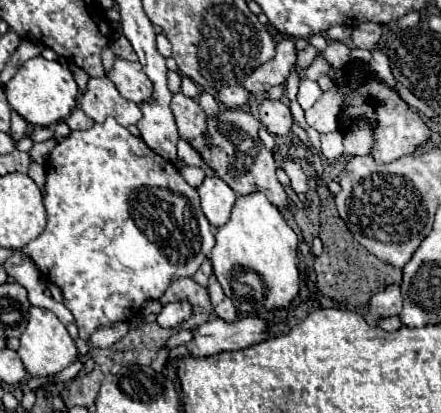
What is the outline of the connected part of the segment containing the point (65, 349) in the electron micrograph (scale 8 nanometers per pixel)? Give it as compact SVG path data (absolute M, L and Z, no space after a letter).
M31 307L27 329L21 335L21 347L17 353L31 377L51 377L51 375L63 371L75 359L77 347L73 345L73 339L69 337L65 325L57 319L57 315L53 311L41 309L41 307Z

